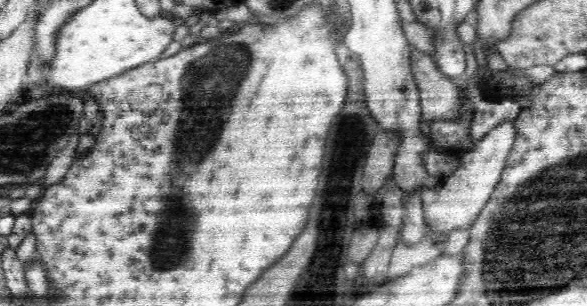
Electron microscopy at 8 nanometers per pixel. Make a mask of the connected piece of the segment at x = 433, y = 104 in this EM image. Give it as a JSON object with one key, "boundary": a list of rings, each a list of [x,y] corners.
{"boundary":[[[413,46],[410,47],[410,61],[420,94],[419,126],[424,128],[424,124],[431,124],[434,120],[458,119],[462,115],[459,81],[441,74],[434,58]]]}

